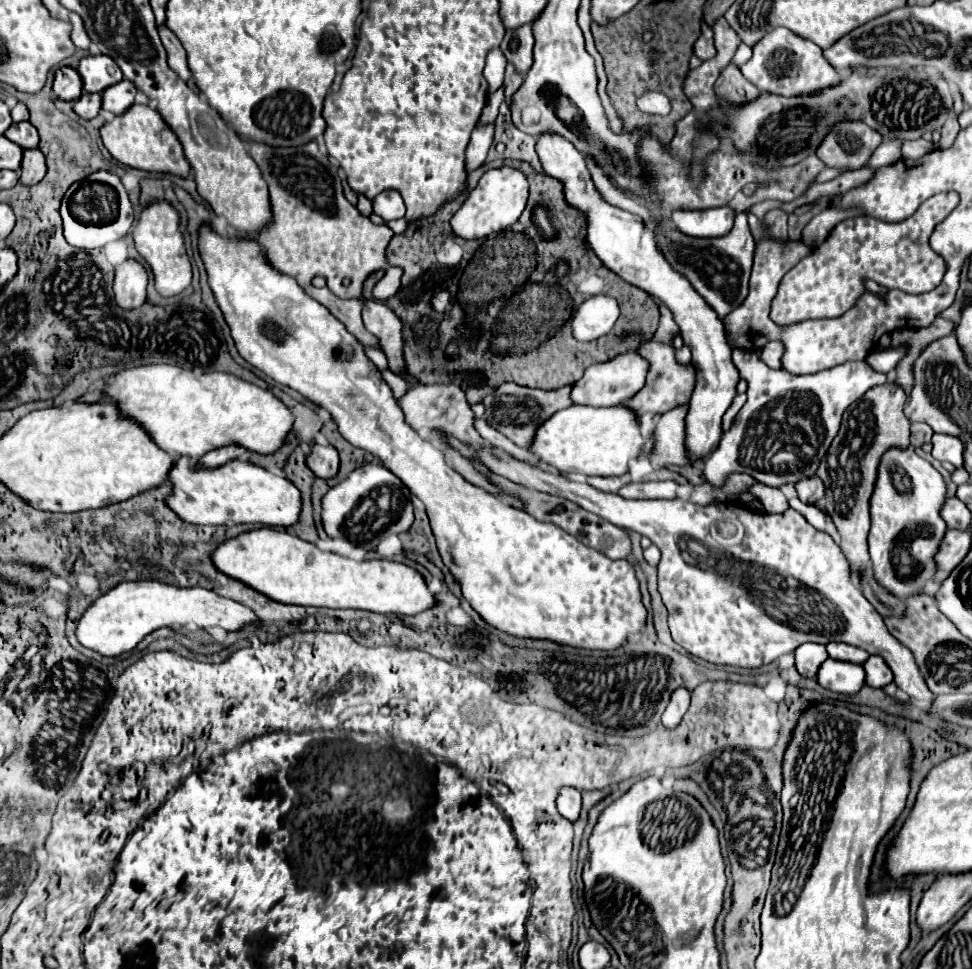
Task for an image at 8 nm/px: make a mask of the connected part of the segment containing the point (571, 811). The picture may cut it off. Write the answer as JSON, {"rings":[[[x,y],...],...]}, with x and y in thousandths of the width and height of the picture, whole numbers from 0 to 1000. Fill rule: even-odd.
{"rings":[[[576,812],[574,822],[572,822],[572,833],[582,845],[586,845],[586,847],[595,845],[597,829],[599,829],[599,822],[597,822],[595,814],[591,814],[591,812]]]}

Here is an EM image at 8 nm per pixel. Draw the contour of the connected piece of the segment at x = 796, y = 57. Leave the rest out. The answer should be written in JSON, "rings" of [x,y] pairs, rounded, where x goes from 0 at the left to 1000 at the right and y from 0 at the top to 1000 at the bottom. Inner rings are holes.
{"rings":[[[798,28],[790,36],[786,36],[786,40],[778,44],[774,61],[761,73],[784,96],[798,96],[807,100],[837,98],[840,94],[860,90],[866,84],[860,71],[848,61],[846,51],[837,42],[817,36],[809,28]],[[796,55],[798,55],[798,65],[796,65]]]}

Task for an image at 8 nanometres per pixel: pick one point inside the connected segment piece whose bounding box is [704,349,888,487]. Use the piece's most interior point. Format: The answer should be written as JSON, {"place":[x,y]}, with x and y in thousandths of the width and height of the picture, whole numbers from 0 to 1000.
{"place":[798,460]}

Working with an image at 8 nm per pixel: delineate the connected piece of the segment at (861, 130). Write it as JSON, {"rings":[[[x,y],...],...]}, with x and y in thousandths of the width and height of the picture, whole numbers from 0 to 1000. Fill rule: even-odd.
{"rings":[[[864,125],[850,137],[840,160],[852,172],[885,174],[887,170],[883,166],[895,164],[897,158],[893,156],[899,156],[905,148],[905,137],[889,125]]]}

